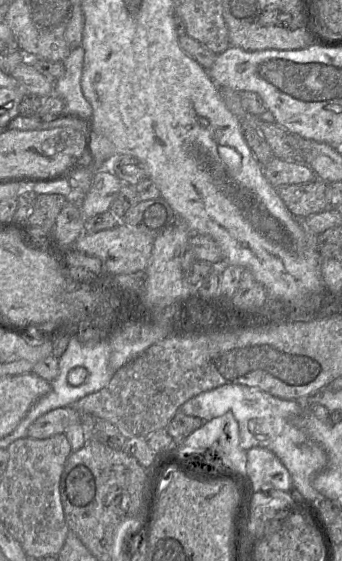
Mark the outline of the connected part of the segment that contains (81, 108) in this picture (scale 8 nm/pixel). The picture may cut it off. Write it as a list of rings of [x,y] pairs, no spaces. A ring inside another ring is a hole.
[[[81,46],[71,50],[69,56],[63,61],[64,75],[54,82],[54,93],[65,102],[65,111],[61,116],[81,120],[85,128],[91,133],[89,121],[93,110],[83,95],[81,76],[84,61],[84,49]]]

